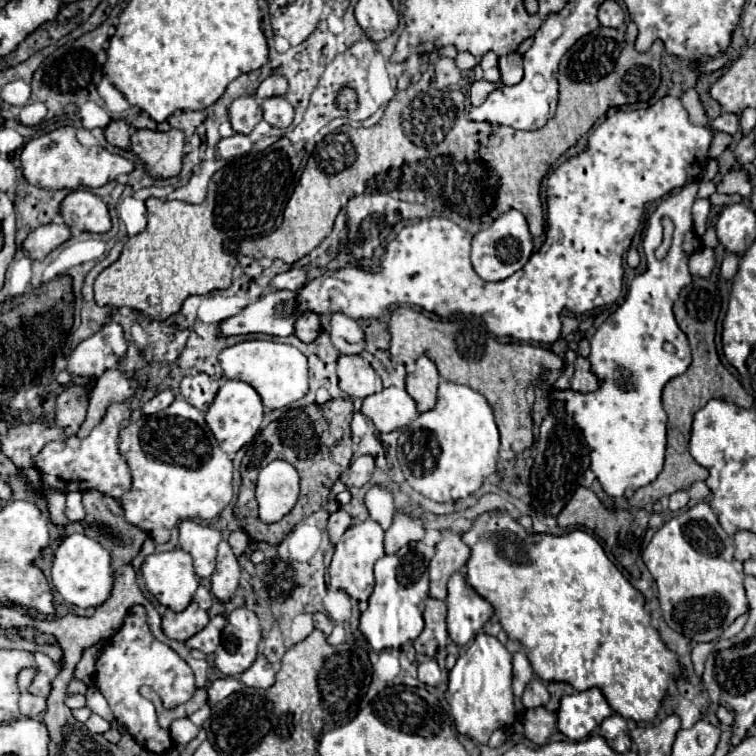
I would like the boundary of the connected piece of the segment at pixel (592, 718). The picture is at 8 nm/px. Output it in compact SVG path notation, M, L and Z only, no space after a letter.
M597 687L565 695L557 711L559 731L573 741L581 741L589 737L591 731L595 731L609 715L613 715L613 709Z

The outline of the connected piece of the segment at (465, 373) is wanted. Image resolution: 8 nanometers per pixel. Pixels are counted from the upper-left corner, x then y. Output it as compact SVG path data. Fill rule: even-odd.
M397 307L389 321L391 359L409 363L423 353L437 365L445 381L463 383L485 395L501 433L501 457L505 453L515 457L533 445L531 409L527 403L529 385L539 379L543 369L563 369L563 359L547 349L529 343L499 343L487 329L481 317L455 315L451 319L431 319L411 307Z

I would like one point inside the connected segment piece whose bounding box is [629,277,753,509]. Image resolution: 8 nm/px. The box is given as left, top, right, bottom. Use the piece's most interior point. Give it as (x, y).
(696, 310)

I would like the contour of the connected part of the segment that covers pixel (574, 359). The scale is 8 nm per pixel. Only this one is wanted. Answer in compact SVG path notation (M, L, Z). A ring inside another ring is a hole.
M567 351L565 369L561 377L555 381L555 389L567 389L567 387L573 391L581 391L581 393L599 389L599 379L591 371L589 359L577 355L575 351Z

